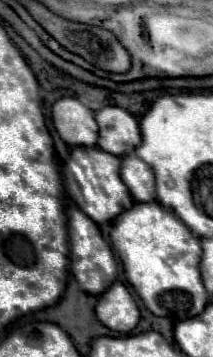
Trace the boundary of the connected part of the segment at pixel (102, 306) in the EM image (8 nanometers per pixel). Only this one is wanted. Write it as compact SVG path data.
M114 283L100 297L100 301L96 305L96 317L110 331L130 333L140 321L140 311L138 311L138 305L132 299L130 291L122 283Z

